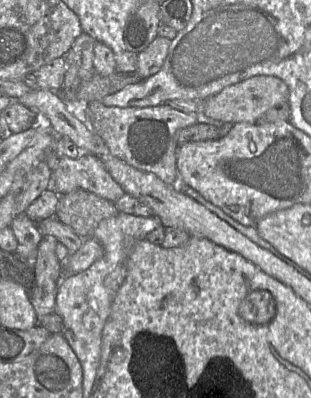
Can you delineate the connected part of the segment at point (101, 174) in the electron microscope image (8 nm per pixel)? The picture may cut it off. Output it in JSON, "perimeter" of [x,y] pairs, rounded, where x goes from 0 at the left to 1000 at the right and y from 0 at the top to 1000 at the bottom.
{"perimeter":[[[280,384],[244,399],[190,397],[183,422],[164,435],[164,472],[190,490],[267,475],[363,510],[402,487],[325,399]]]}

